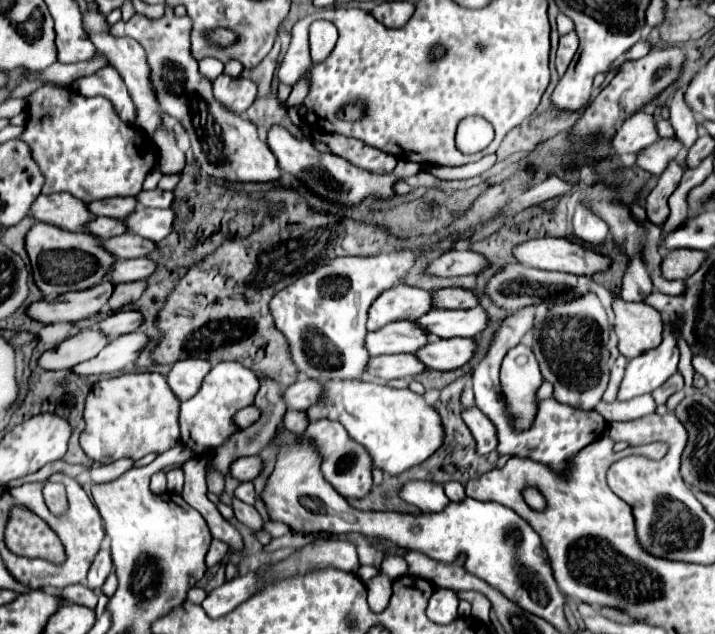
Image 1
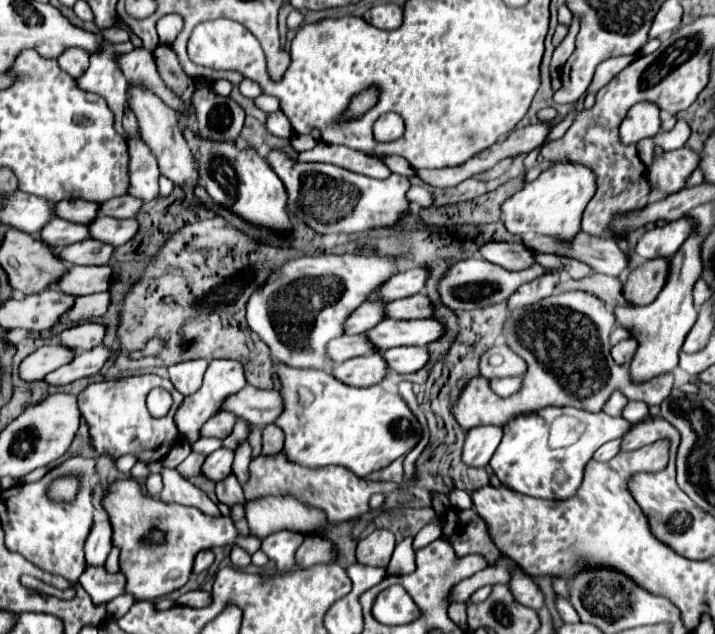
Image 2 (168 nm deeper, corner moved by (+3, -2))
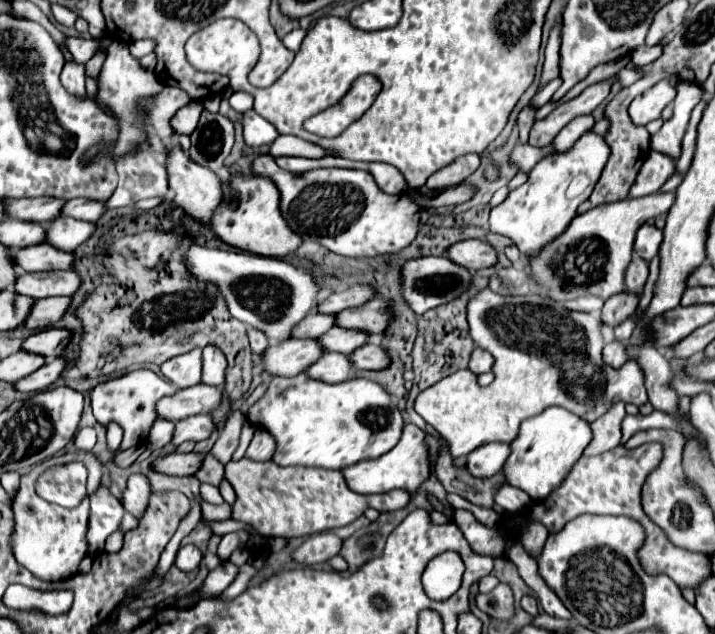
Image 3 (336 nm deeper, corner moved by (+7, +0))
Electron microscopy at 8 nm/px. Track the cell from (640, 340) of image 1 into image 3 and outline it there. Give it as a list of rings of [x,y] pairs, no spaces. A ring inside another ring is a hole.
[[[605,344],[603,346],[603,362],[611,368],[621,368],[627,362],[625,344]]]

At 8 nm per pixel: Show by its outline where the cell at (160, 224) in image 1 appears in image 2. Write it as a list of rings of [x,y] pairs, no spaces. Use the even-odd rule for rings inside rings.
[[[101,216],[97,222],[91,222],[89,230],[93,230],[93,238],[101,242],[109,242],[113,246],[123,246],[135,238],[139,232],[139,222],[135,218],[121,220],[111,216]]]

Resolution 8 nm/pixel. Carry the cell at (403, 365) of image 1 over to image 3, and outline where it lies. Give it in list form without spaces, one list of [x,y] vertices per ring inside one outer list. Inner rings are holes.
[[[329,352],[321,356],[317,362],[313,362],[305,374],[309,378],[321,380],[321,382],[341,382],[353,376],[353,366],[349,364],[349,358],[345,354]]]

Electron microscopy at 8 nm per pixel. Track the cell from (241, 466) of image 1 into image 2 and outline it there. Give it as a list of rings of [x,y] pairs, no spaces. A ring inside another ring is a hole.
[[[219,448],[215,450],[213,454],[207,456],[205,464],[203,464],[203,474],[209,478],[209,480],[223,480],[227,478],[229,474],[233,474],[233,456],[235,452],[233,450],[225,450],[225,448]]]

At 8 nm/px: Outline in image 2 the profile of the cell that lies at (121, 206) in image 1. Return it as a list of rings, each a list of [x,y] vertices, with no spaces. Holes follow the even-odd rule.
[[[65,200],[65,202],[57,202],[57,216],[69,222],[89,224],[99,216],[99,208],[101,204],[89,200]]]

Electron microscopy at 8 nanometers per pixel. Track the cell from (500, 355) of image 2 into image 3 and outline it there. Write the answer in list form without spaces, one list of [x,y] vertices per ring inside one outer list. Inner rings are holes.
[[[475,348],[471,352],[471,358],[469,358],[469,370],[473,374],[483,374],[483,372],[489,372],[491,370],[491,364],[493,364],[493,358],[483,350],[483,348]]]

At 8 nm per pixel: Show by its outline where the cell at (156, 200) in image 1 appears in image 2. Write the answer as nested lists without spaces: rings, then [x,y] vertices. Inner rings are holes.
[[[125,194],[125,196],[121,196],[121,198],[115,198],[115,200],[105,202],[105,204],[101,206],[101,214],[115,216],[115,218],[135,218],[135,216],[139,214],[141,206],[143,206],[143,200]]]

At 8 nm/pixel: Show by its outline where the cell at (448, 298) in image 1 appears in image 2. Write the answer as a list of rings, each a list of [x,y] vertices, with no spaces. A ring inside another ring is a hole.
[[[415,294],[407,298],[399,298],[387,306],[387,318],[431,318],[433,304],[427,296]]]

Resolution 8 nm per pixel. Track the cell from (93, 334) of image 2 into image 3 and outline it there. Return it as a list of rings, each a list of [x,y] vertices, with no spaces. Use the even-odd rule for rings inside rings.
[[[47,328],[47,330],[35,332],[29,338],[25,338],[21,348],[25,352],[45,356],[45,360],[49,362],[61,354],[61,350],[67,346],[69,338],[71,338],[71,334],[63,328]]]

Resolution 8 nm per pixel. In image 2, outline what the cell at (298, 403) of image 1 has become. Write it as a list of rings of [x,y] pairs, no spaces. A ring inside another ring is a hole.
[[[247,386],[241,394],[233,394],[225,404],[225,410],[243,416],[257,428],[273,424],[283,412],[283,396],[279,390],[259,390]]]

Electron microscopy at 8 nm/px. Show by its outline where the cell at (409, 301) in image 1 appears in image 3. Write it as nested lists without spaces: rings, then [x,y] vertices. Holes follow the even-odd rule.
[[[311,312],[293,328],[291,338],[317,338],[329,328],[333,328],[333,316]]]

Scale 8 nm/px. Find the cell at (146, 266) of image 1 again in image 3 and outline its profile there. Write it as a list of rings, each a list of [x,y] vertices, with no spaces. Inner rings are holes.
[[[73,270],[65,272],[19,272],[15,278],[15,294],[29,298],[49,298],[49,296],[73,296],[79,288],[79,276]]]

